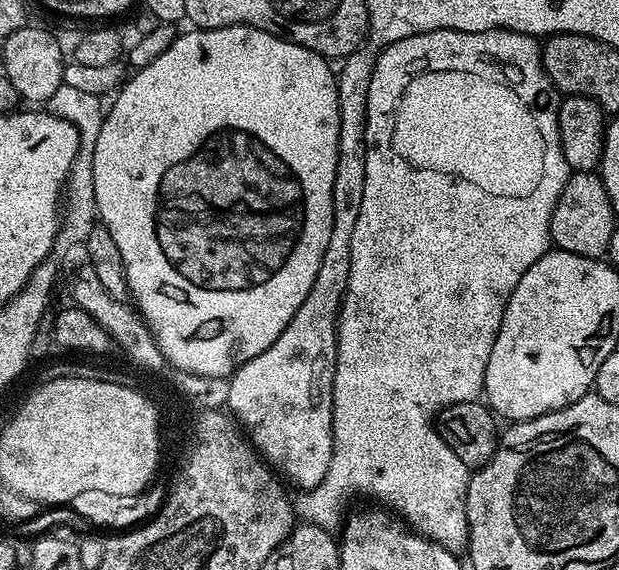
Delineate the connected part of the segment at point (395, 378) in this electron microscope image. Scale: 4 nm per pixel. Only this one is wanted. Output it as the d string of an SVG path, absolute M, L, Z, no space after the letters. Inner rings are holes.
M502 29L502 30L486 30L486 31L485 31L485 32L457 32L457 31L456 31L456 30L434 30L434 31L433 31L433 32L425 32L425 33L424 33L424 34L418 34L418 35L417 35L417 36L409 36L409 37L408 37L408 38L406 38L406 39L405 39L405 40L397 40L397 41L396 41L396 42L393 42L393 43L391 43L391 45L390 45L390 46L385 46L385 47L382 47L382 49L380 49L380 50L379 50L379 51L378 51L378 54L377 54L377 55L378 55L378 58L377 58L377 60L376 60L376 67L375 67L375 68L373 68L373 80L369 80L369 108L368 108L368 109L367 109L367 151L366 151L366 152L365 152L365 197L364 197L364 198L363 198L363 199L361 199L361 212L360 212L360 213L359 213L359 215L358 215L358 216L357 216L357 225L356 225L356 226L355 226L355 227L354 227L354 228L353 228L353 260L352 260L352 261L351 261L351 267L350 267L350 268L349 268L349 284L348 284L348 285L347 285L347 292L346 292L346 295L345 295L345 298L346 298L346 302L345 302L345 305L344 305L344 306L343 306L343 307L341 307L341 308L340 308L340 310L339 310L339 339L338 339L338 340L337 340L337 360L336 360L336 361L335 361L335 379L334 379L334 380L333 380L333 424L332 424L332 425L331 425L331 427L332 427L332 428L333 428L333 456L332 456L332 457L331 457L331 459L330 459L330 460L329 460L329 472L325 472L325 480L321 480L321 484L320 484L320 485L319 485L319 486L315 486L315 487L314 487L314 488L312 488L312 489L311 489L311 490L309 490L309 491L306 491L306 492L303 492L303 493L300 493L300 494L299 494L299 495L298 495L298 496L299 496L299 497L300 497L300 498L299 498L299 502L298 502L298 498L297 498L297 514L298 514L298 517L299 517L299 518L300 518L300 519L302 519L302 521L303 521L303 522L304 522L304 523L307 523L307 524L310 524L310 525L313 525L313 526L319 526L319 527L320 527L320 528L322 528L322 529L323 529L323 530L330 530L330 531L332 531L332 532L335 532L335 531L338 531L338 530L339 530L339 529L340 529L340 526L341 526L341 523L342 523L342 522L343 522L343 521L344 521L344 518L345 518L345 515L346 515L346 514L347 514L347 513L348 513L348 510L349 510L349 505L348 505L348 506L347 506L347 501L349 501L349 500L350 500L350 498L351 498L351 497L353 497L353 496L354 496L354 494L368 494L368 496L369 496L369 497L371 497L371 498L376 498L376 500L377 500L377 501L379 501L379 502L376 502L376 503L379 503L379 504L382 504L382 505L383 505L383 506L384 506L384 507L387 507L387 508L390 508L390 509L391 509L391 510L392 510L392 511L394 511L394 513L395 513L395 514L396 514L396 515L399 515L399 516L402 516L402 517L403 517L403 518L404 518L404 519L406 519L406 521L407 521L407 522L408 522L408 523L409 523L409 526L410 526L410 529L411 529L411 530L412 530L412 531L414 531L414 533L417 533L417 534L421 534L421 535L423 535L423 537L425 537L425 538L429 538L429 539L431 539L431 541L432 541L432 542L436 542L436 543L437 543L437 544L438 544L438 546L443 546L443 547L445 547L445 549L447 549L447 550L449 550L449 551L452 551L452 552L459 552L459 551L462 551L462 550L463 550L463 549L464 549L464 547L466 547L466 544L467 544L467 480L468 480L468 477L469 477L469 471L468 471L468 468L467 468L467 466L466 466L466 465L465 465L465 464L461 464L461 460L457 460L457 455L455 455L455 454L454 454L454 452L453 452L453 448L449 448L449 444L445 444L445 440L441 440L441 436L440 436L440 435L439 435L439 434L438 434L438 432L436 432L436 430L435 430L435 423L434 423L434 421L435 421L435 419L436 419L436 417L437 417L437 415L438 415L438 413L439 413L439 411L440 411L440 410L443 410L443 409L444 409L444 408L445 408L445 407L446 407L446 406L452 406L452 405L453 405L453 404L461 404L461 403L462 403L462 402L473 402L473 401L476 401L476 399L478 399L478 398L479 398L479 397L480 397L480 395L482 395L482 394L483 394L483 381L484 381L484 380L485 380L485 368L486 368L486 367L487 367L487 365L488 365L488 364L489 364L489 352L493 352L493 340L497 340L497 332L498 332L498 331L499 331L499 329L500 329L500 328L501 328L501 320L502 320L502 319L503 319L503 317L504 317L504 316L505 316L505 308L506 308L506 307L507 307L507 305L508 305L508 304L509 304L509 296L513 296L513 288L517 288L517 283L519 283L519 282L520 282L520 281L521 281L521 276L525 276L525 272L529 272L529 268L533 268L533 264L537 264L537 260L541 260L541 256L545 256L545 255L546 255L546 254L547 254L547 252L548 252L548 250L550 250L550 249L552 249L552 246L553 246L553 243L552 243L552 241L551 241L551 221L552 221L552 220L553 220L553 208L554 208L554 207L555 207L555 205L556 205L556 204L557 204L557 200L558 200L558 199L559 199L559 197L560 197L560 196L561 196L561 192L562 192L562 191L563 191L563 189L564 189L564 188L565 188L565 184L566 184L566 183L567 183L567 179L568 179L568 177L569 177L569 167L568 167L568 164L567 164L567 161L566 161L566 160L565 160L565 152L564 152L564 151L563 151L563 149L562 149L562 148L561 148L561 140L560 140L560 139L559 139L559 103L560 103L560 101L561 101L561 95L560 95L560 93L559 93L559 91L558 91L558 90L556 90L556 88L555 88L555 86L554 86L554 85L553 85L553 83L551 83L551 81L550 81L550 80L549 80L549 76L548 76L548 75L547 75L547 73L546 73L546 72L545 72L545 68L544 68L544 67L543 67L543 52L542 52L542 49L541 49L541 46L540 46L540 43L539 43L539 42L538 42L538 41L536 41L536 39L535 39L535 38L534 38L534 37L532 37L532 35L530 35L530 34L522 34L522 33L521 33L521 32L513 32L513 31L512 31L512 30L504 30L504 29Z

